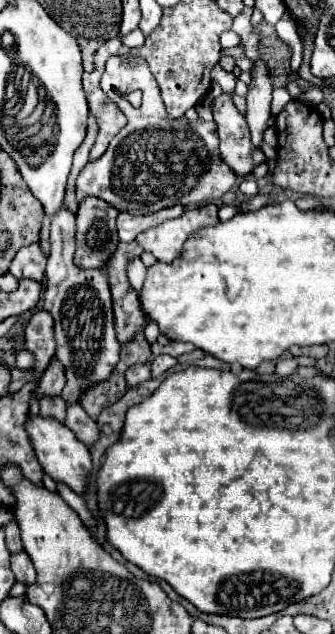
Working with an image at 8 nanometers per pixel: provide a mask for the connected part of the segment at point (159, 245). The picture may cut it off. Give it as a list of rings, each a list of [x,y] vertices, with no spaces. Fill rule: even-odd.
[[[205,204],[193,210],[185,210],[175,220],[167,220],[155,228],[149,228],[147,232],[137,236],[137,242],[145,252],[151,252],[159,262],[173,262],[175,258],[179,258],[185,240],[195,230],[203,226],[215,226],[217,222],[219,222],[217,206]]]

